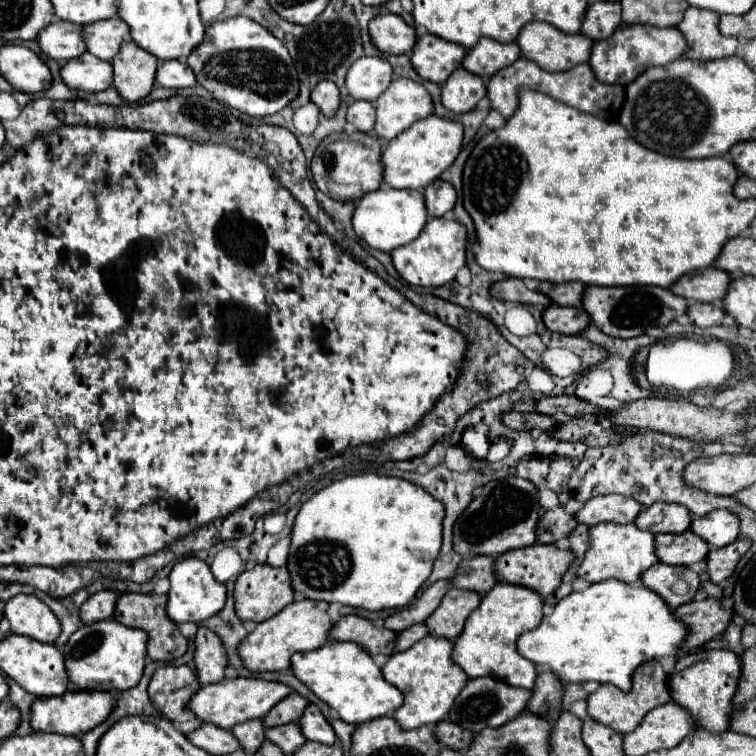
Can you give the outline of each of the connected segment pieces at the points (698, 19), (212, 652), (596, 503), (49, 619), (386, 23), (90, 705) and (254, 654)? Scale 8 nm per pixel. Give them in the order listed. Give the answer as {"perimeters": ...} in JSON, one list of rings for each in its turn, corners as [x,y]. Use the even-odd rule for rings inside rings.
{"perimeters":[[[[690,7],[684,13],[684,21],[678,25],[682,29],[690,49],[686,57],[698,59],[698,61],[710,61],[710,59],[722,59],[730,57],[738,49],[736,37],[726,37],[718,31],[720,15],[716,11]]],[[[200,627],[194,639],[194,671],[200,685],[218,683],[224,679],[224,647],[220,639],[208,629]]],[[[604,495],[604,497],[592,497],[586,501],[586,505],[576,513],[576,521],[584,523],[588,527],[598,525],[602,521],[610,523],[632,523],[636,515],[640,513],[642,505],[632,501],[630,497],[620,495]]],[[[16,595],[6,601],[4,617],[10,621],[12,633],[28,635],[42,643],[54,643],[60,635],[60,621],[34,595]]],[[[382,13],[370,21],[370,37],[374,45],[388,55],[410,53],[416,45],[416,31],[400,15]]],[[[72,691],[58,697],[36,699],[30,707],[32,713],[32,729],[42,733],[60,733],[60,735],[82,735],[96,725],[100,725],[108,713],[112,711],[112,695],[110,693],[88,693],[88,691]]],[[[294,601],[288,607],[284,607],[274,617],[266,619],[264,623],[258,623],[252,633],[248,633],[240,645],[238,655],[244,663],[244,667],[252,673],[264,673],[264,671],[286,671],[288,669],[288,657],[298,651],[312,651],[328,641],[328,629],[332,629],[332,619],[326,613],[328,603],[324,601]]]]}

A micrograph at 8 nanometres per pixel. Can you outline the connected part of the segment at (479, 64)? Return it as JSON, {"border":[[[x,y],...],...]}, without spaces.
{"border":[[[484,37],[484,39],[480,39],[480,45],[476,45],[476,49],[470,49],[466,53],[464,69],[488,79],[496,71],[504,69],[506,65],[512,65],[512,61],[516,61],[520,57],[522,57],[522,51],[516,43],[500,45],[498,41]]]}

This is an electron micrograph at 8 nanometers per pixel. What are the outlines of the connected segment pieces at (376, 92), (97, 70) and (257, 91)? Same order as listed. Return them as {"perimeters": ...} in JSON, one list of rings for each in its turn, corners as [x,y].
{"perimeters":[[[[360,57],[352,63],[346,87],[354,99],[376,101],[392,81],[392,65],[384,57]]],[[[84,53],[84,57],[64,63],[62,79],[72,89],[106,91],[112,85],[112,63],[100,61],[92,53]]],[[[232,17],[208,25],[204,41],[190,53],[188,65],[194,69],[198,83],[204,89],[208,89],[218,101],[224,101],[230,107],[254,117],[274,115],[298,95],[298,75],[286,45],[280,39],[276,39],[268,29],[252,21],[250,17]]]]}

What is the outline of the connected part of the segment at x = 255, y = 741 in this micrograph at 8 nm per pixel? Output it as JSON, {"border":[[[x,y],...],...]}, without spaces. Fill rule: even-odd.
{"border":[[[246,721],[244,725],[236,725],[236,729],[230,731],[238,739],[244,753],[256,753],[264,741],[264,729],[266,727],[262,721]]]}

